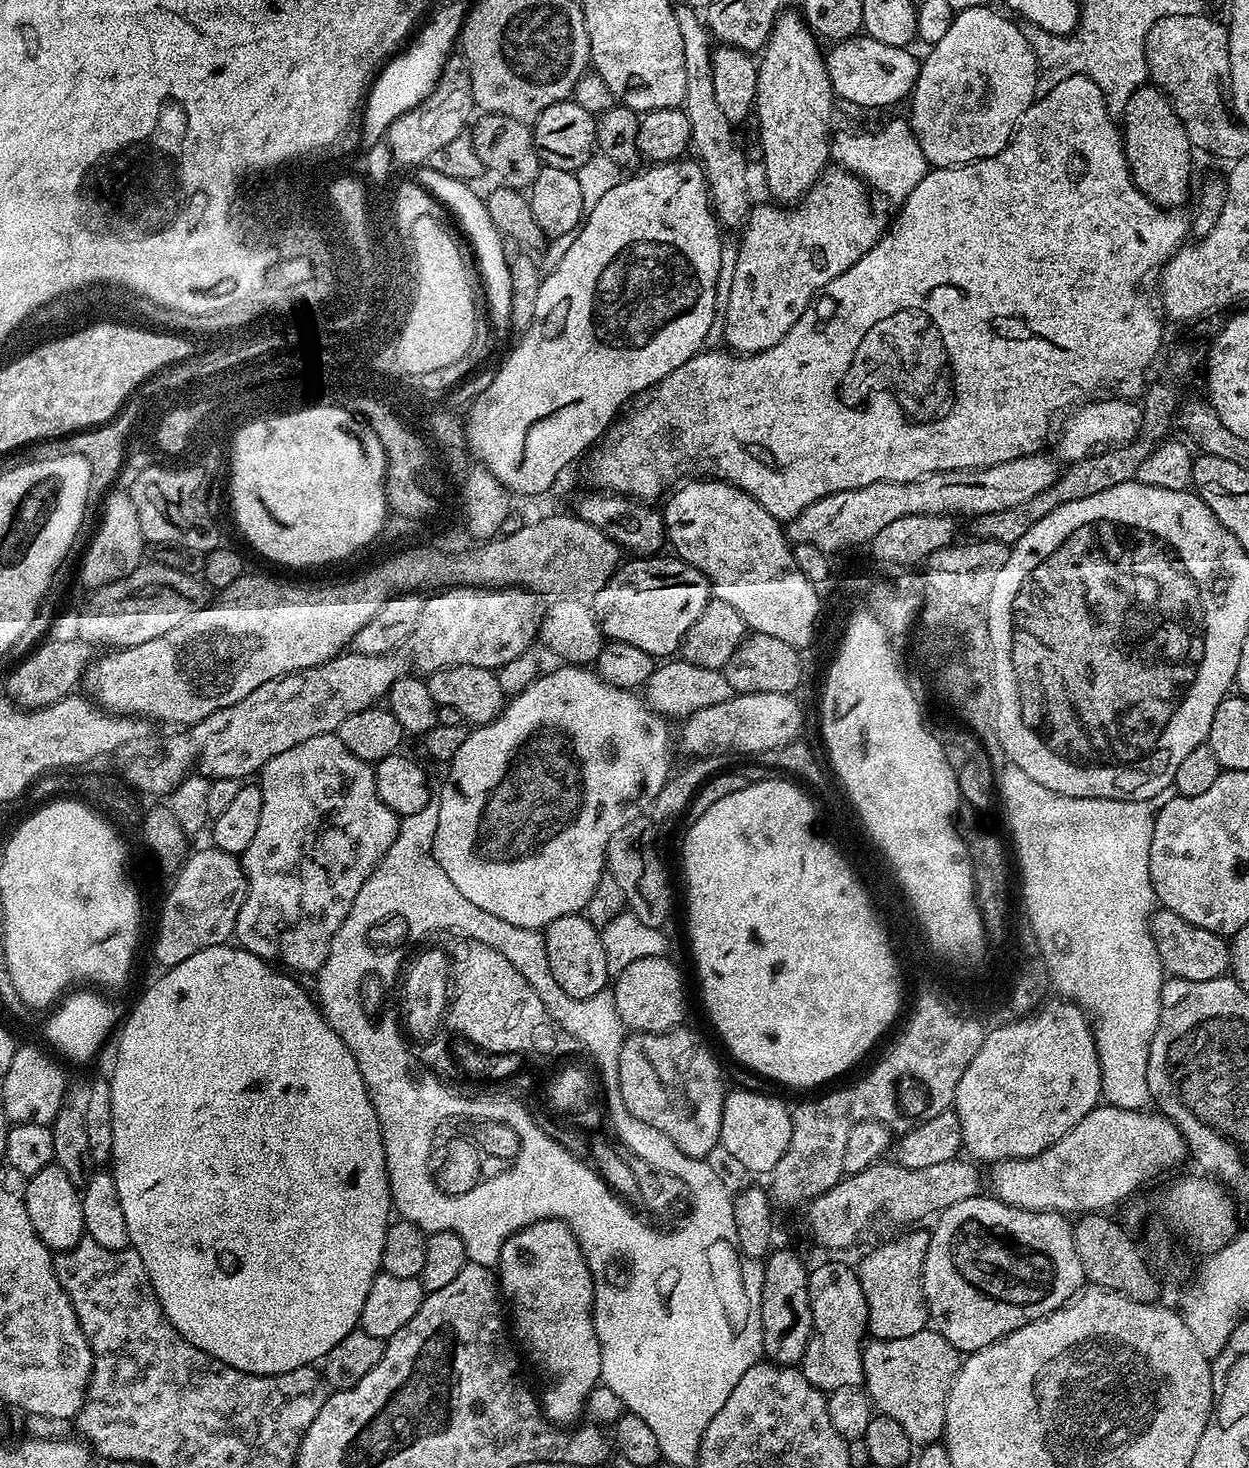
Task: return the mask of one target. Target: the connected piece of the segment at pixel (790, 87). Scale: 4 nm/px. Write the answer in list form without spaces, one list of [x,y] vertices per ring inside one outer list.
[[[785,10],[776,17],[776,25],[772,27],[772,32],[768,35],[768,42],[762,49],[762,57],[758,64],[758,86],[756,87],[756,102],[754,105],[754,120],[756,116],[756,124],[760,127],[760,152],[764,155],[764,180],[768,183],[768,192],[773,201],[779,202],[784,206],[792,206],[804,199],[806,193],[816,185],[816,180],[829,167],[829,141],[830,133],[833,131],[832,126],[832,100],[834,101],[834,93],[832,83],[828,77],[828,65],[826,63],[825,53],[820,52],[821,45],[818,43],[817,37],[814,35],[808,23],[805,22],[803,15],[799,11],[791,12]]]

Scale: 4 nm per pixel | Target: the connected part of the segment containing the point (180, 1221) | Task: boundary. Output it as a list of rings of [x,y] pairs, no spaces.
[[[231,943],[210,946],[206,950],[198,950],[198,954],[190,954],[186,962],[178,962],[173,968],[167,969],[144,993],[140,1001],[132,1008],[128,1021],[123,1021],[119,1029],[120,1045],[116,1048],[116,1065],[112,1068],[110,1083],[112,1086],[112,1125],[114,1126],[114,1142],[112,1143],[112,1159],[110,1171],[114,1182],[118,1186],[118,1199],[122,1201],[122,1215],[126,1218],[128,1243],[142,1258],[142,1266],[146,1266],[146,1274],[150,1274],[150,1282],[156,1291],[158,1302],[162,1306],[164,1316],[198,1350],[210,1354],[223,1364],[234,1366],[243,1372],[258,1374],[259,1376],[273,1376],[286,1374],[290,1370],[298,1370],[315,1365],[323,1361],[324,1356],[346,1338],[346,1334],[357,1331],[362,1314],[362,1305],[366,1302],[366,1294],[370,1294],[370,1286],[374,1278],[380,1275],[382,1269],[382,1250],[386,1246],[386,1234],[390,1217],[393,1215],[392,1191],[386,1170],[386,1150],[382,1142],[382,1130],[378,1126],[378,1114],[372,1105],[366,1082],[362,1078],[362,1070],[358,1070],[358,1062],[354,1062],[354,1054],[350,1054],[350,1046],[342,1042],[340,1035],[328,1024],[328,1019],[320,1011],[317,1001],[304,993],[300,984],[291,980],[291,975],[285,974],[279,967],[273,966],[269,961],[258,958],[247,952],[245,948],[233,946]]]

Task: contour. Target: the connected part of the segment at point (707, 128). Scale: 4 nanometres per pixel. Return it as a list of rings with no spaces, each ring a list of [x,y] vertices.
[[[687,6],[676,8],[678,31],[682,33],[682,54],[686,58],[686,94],[683,110],[688,115],[692,131],[691,147],[696,148],[695,155],[704,165],[704,177],[708,179],[708,195],[712,207],[725,225],[739,229],[748,219],[748,160],[742,149],[736,145],[736,132],[733,121],[722,114],[714,94],[714,74],[712,73],[713,37],[708,25],[698,17],[697,9]]]

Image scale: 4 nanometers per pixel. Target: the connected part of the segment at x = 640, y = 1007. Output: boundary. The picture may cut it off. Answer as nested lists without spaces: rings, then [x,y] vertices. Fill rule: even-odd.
[[[667,955],[638,958],[638,962],[630,962],[630,966],[615,977],[611,994],[625,1029],[632,1032],[669,1032],[685,1023],[684,976],[668,959]]]

